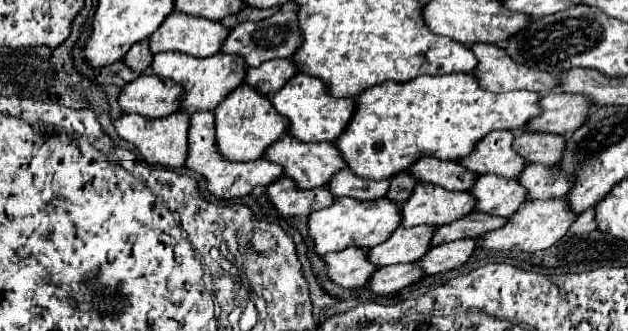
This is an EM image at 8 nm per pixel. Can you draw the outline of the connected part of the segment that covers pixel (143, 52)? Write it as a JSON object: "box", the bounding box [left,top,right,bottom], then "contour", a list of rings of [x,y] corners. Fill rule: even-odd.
{"box":[125,39,153,73],"contour":[[[149,39],[135,43],[125,55],[125,63],[137,73],[147,71],[151,67],[151,61],[153,61],[153,53],[149,51]]]}

